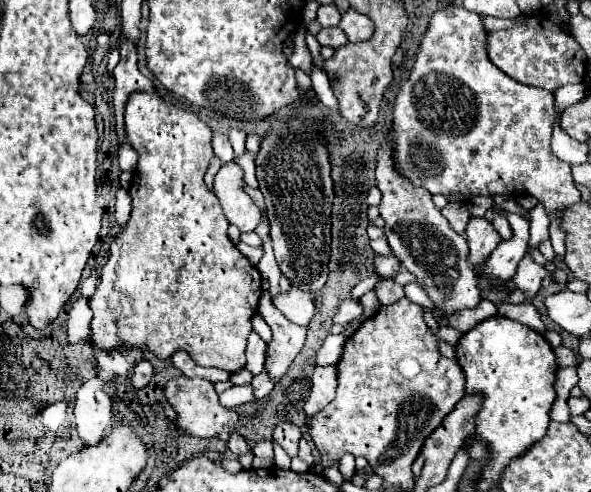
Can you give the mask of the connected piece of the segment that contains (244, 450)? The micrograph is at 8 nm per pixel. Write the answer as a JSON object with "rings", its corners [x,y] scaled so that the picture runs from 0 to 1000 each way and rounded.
{"rings":[[[391,882],[391,890],[384,894],[384,907],[387,907],[387,915],[391,915],[394,923],[401,923],[401,927],[411,927],[411,923],[428,923],[425,907],[418,902],[418,894],[415,894],[408,882]]]}

